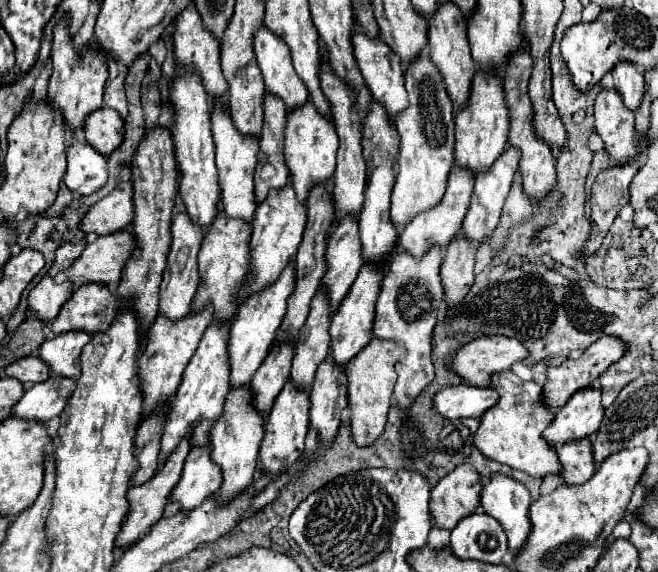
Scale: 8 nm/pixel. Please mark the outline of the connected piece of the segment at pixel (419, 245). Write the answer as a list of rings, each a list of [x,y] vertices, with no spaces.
[[[454,167],[450,171],[450,177],[448,177],[448,187],[446,187],[446,193],[442,197],[442,201],[432,207],[430,211],[424,211],[420,215],[416,215],[406,227],[404,231],[400,233],[398,237],[398,243],[400,247],[410,253],[416,261],[420,261],[432,247],[440,247],[440,249],[446,249],[448,243],[452,239],[458,237],[460,229],[462,229],[462,219],[468,211],[468,205],[470,205],[470,191],[474,187],[474,175],[470,171],[464,171],[460,167]]]

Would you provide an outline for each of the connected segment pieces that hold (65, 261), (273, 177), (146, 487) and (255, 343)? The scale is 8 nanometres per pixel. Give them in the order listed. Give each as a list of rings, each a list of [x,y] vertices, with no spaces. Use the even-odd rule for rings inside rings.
[[[82,237],[80,241],[64,241],[58,249],[56,249],[56,257],[54,257],[54,263],[52,263],[52,267],[50,267],[50,271],[48,271],[48,277],[54,277],[54,275],[58,275],[60,271],[66,271],[68,267],[72,267],[72,263],[80,257],[80,253],[84,251],[84,245],[88,245],[86,243],[86,239]]]
[[[264,95],[264,129],[260,137],[258,165],[256,165],[256,203],[260,205],[270,191],[284,189],[288,185],[288,167],[284,163],[284,127],[286,107],[280,99]]]
[[[184,439],[180,443],[180,447],[176,447],[176,451],[168,457],[166,465],[150,479],[146,481],[144,485],[140,487],[130,487],[128,489],[128,513],[124,515],[122,519],[122,529],[116,537],[116,547],[126,547],[126,545],[132,545],[134,541],[138,541],[142,537],[142,533],[146,533],[160,517],[162,517],[162,511],[164,511],[164,505],[168,503],[168,497],[172,493],[172,487],[178,483],[180,479],[180,471],[182,471],[182,465],[184,465],[184,457],[186,453],[190,451],[190,443],[188,439]]]
[[[290,261],[288,267],[282,271],[280,279],[276,279],[276,283],[252,297],[248,297],[242,305],[238,315],[234,317],[232,325],[230,325],[230,337],[228,337],[228,363],[230,363],[230,387],[242,387],[248,385],[252,375],[256,373],[256,369],[260,367],[260,363],[264,361],[264,357],[268,355],[276,331],[282,323],[284,311],[286,311],[286,299],[290,297],[290,293],[294,291],[294,281],[296,281],[296,271],[294,271],[294,263]]]

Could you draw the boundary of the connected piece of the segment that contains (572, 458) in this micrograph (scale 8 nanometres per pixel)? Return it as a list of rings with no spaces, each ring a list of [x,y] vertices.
[[[580,439],[580,441],[572,441],[572,443],[564,443],[562,447],[558,447],[558,459],[562,463],[562,479],[568,485],[580,485],[586,483],[594,471],[594,455],[592,455],[592,443],[590,439]]]

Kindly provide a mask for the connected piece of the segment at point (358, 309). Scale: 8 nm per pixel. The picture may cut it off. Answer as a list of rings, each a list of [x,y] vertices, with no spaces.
[[[362,267],[354,285],[350,287],[348,295],[344,297],[344,301],[340,303],[338,311],[332,315],[332,325],[330,325],[330,359],[334,365],[346,365],[354,355],[358,355],[358,351],[362,351],[364,345],[370,343],[372,339],[372,321],[374,321],[374,303],[378,299],[380,293],[380,279],[382,273],[380,269],[376,271],[376,267]]]

